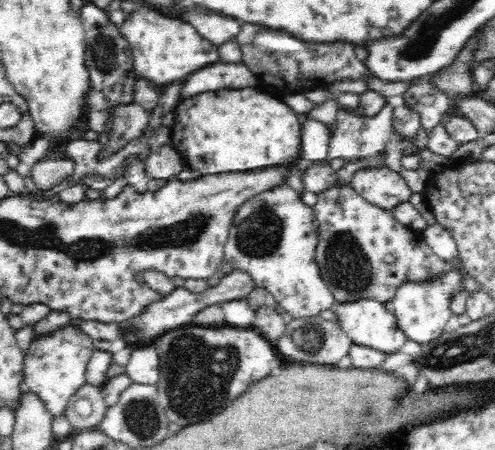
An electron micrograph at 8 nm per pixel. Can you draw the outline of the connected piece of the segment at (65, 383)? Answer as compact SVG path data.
M68 325L57 332L32 340L24 351L23 376L25 390L31 392L45 405L50 416L65 416L69 402L86 383L85 367L92 350L93 339Z

